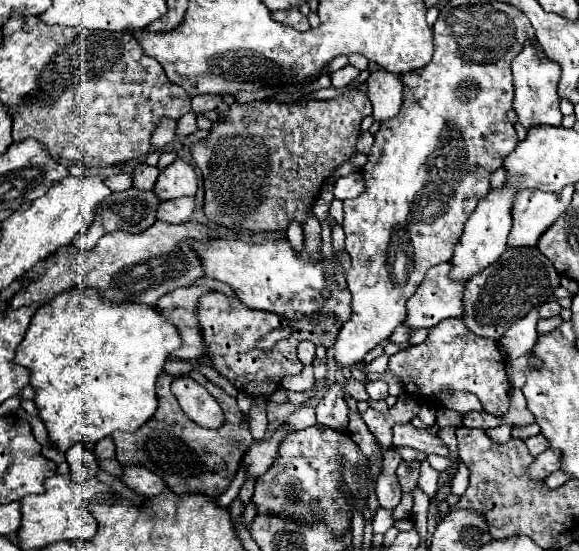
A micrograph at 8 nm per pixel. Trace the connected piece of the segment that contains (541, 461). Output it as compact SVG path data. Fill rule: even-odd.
M549 448L547 452L543 452L543 454L539 454L535 458L535 462L531 464L529 472L531 472L533 478L543 480L543 478L547 478L551 472L555 472L559 468L561 468L561 452Z

